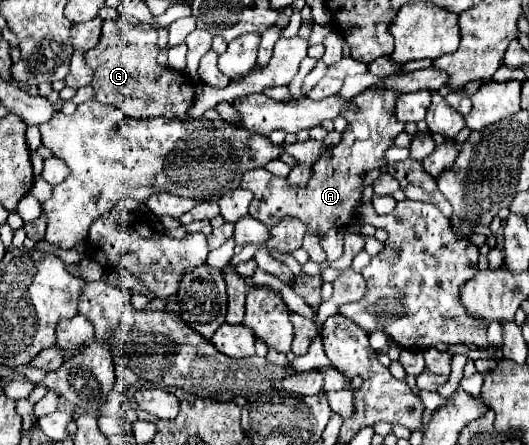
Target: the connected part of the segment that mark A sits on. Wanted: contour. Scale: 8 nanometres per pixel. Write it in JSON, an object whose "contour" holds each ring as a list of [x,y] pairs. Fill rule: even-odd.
{"contour":[[[367,88],[353,98],[359,106],[359,112],[353,116],[345,114],[347,130],[339,146],[327,148],[327,152],[313,164],[313,176],[305,188],[291,190],[285,178],[279,178],[265,168],[247,170],[241,188],[255,194],[249,214],[263,222],[267,228],[273,228],[283,216],[295,216],[307,224],[311,234],[325,234],[329,228],[347,226],[357,218],[357,208],[361,202],[361,174],[385,166],[383,154],[393,146],[397,134],[403,132],[403,122],[395,120],[395,100],[401,96],[397,90],[385,88]]]}

